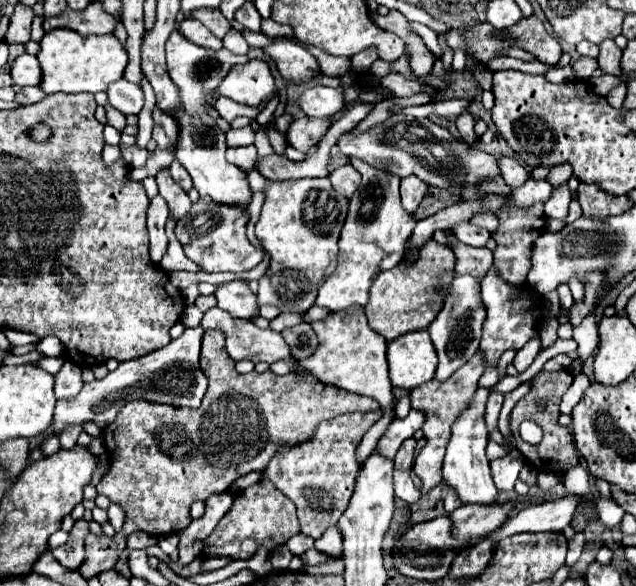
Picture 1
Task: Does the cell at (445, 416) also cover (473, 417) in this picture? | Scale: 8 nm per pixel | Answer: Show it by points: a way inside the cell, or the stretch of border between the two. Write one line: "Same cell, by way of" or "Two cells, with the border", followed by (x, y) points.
Two cells, with the border (443, 482), (442, 464), (445, 453), (447, 453), (447, 445), (451, 438), (453, 423), (455, 423), (456, 418), (465, 409), (468, 409), (478, 388)

